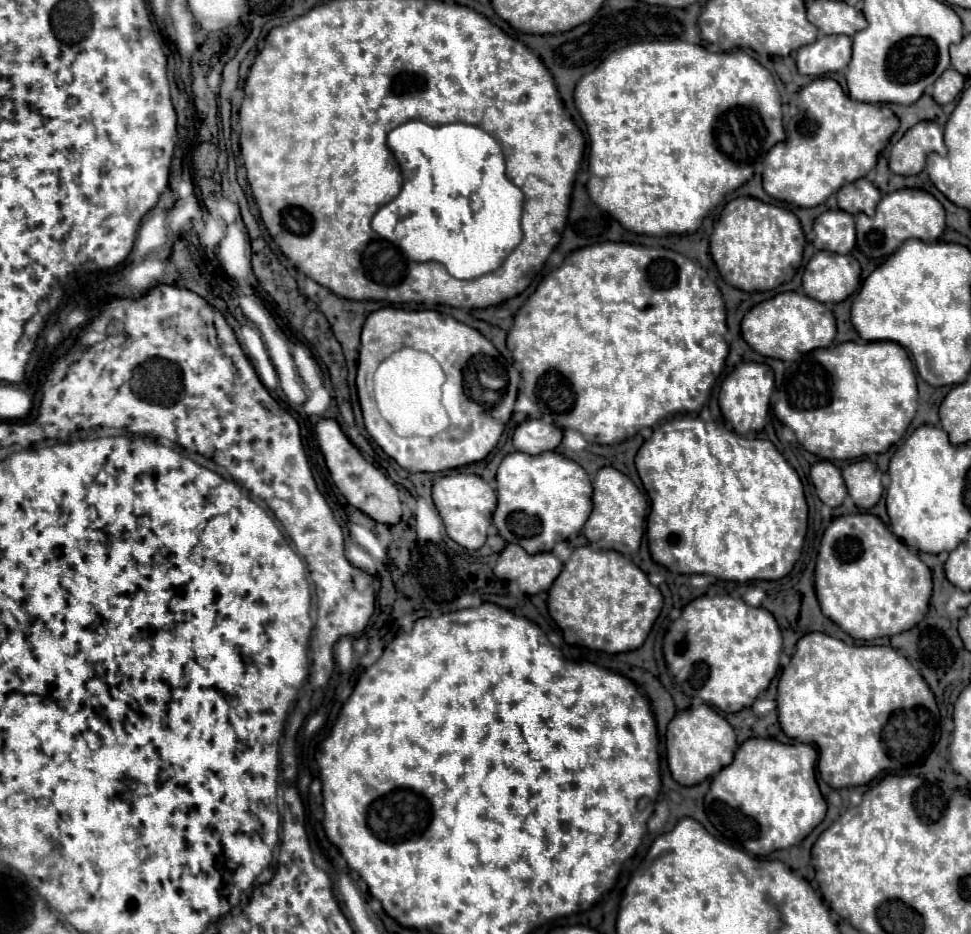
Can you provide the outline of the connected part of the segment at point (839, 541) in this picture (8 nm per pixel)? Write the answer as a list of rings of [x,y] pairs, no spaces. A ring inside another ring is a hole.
[[[853,513],[833,519],[825,529],[815,591],[821,611],[855,639],[889,637],[923,621],[931,597],[931,571],[873,513]]]

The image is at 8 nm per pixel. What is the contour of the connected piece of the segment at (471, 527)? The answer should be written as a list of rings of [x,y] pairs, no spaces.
[[[465,473],[445,475],[445,477],[439,477],[433,485],[433,501],[445,523],[447,535],[455,543],[459,543],[469,551],[483,547],[487,539],[487,529],[491,527],[491,517],[497,505],[497,493],[489,483],[485,483],[479,475],[465,475]]]

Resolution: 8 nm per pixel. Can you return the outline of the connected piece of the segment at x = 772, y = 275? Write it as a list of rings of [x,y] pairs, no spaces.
[[[737,197],[725,205],[715,223],[711,257],[729,285],[743,291],[769,291],[793,279],[803,259],[803,245],[801,223],[789,209],[753,197]]]

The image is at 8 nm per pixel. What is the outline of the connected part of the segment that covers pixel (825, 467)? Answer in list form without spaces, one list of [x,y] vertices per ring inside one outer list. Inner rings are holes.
[[[817,461],[811,467],[811,481],[815,485],[817,497],[829,505],[839,507],[847,495],[845,481],[841,477],[841,471],[831,461]]]

